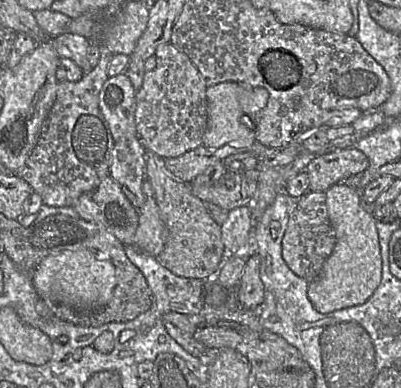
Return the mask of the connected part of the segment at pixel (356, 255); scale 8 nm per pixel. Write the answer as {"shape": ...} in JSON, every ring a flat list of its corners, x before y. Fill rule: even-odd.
{"shape":[[337,183,325,193,328,216,335,231,336,244,319,275,309,283,307,295,318,312,332,313,361,305,372,296,382,279,382,257,376,220,371,212,363,207,362,192]]}

